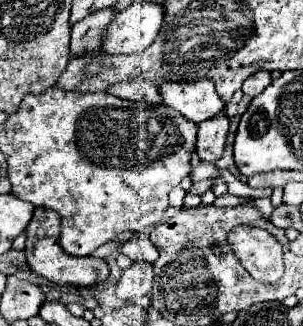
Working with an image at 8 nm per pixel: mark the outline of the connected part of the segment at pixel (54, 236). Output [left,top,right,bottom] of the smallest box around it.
[25,209,109,287]

